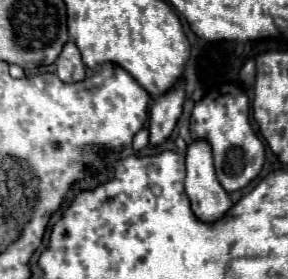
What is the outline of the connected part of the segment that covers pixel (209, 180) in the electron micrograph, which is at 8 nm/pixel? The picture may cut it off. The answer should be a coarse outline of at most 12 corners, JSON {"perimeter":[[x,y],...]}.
{"perimeter":[[209,141],[185,153],[193,213],[221,219],[233,201],[215,177]]}

